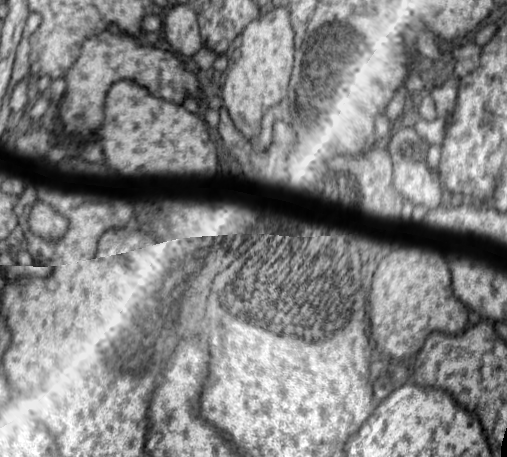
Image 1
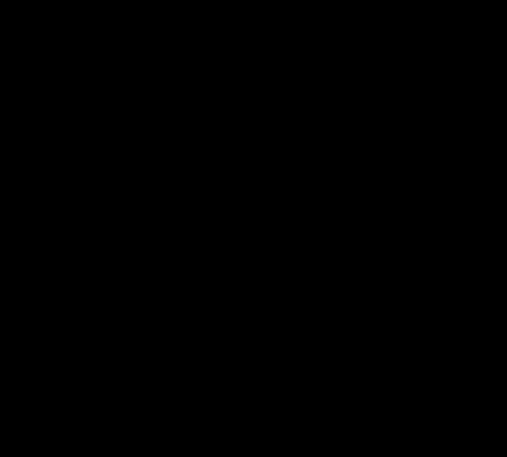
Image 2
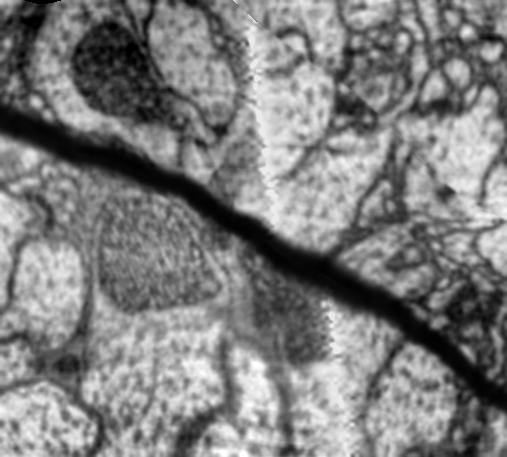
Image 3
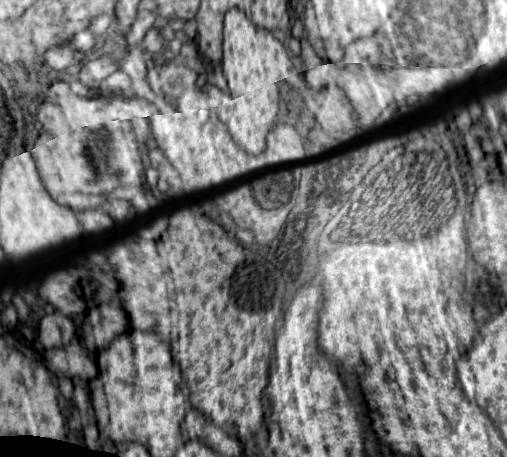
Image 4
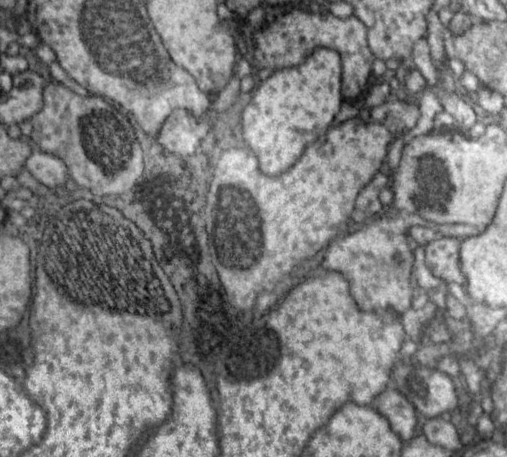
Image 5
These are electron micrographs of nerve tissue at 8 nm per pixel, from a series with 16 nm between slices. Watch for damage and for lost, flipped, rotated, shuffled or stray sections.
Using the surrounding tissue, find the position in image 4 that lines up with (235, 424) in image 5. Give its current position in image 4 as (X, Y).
(255, 359)

